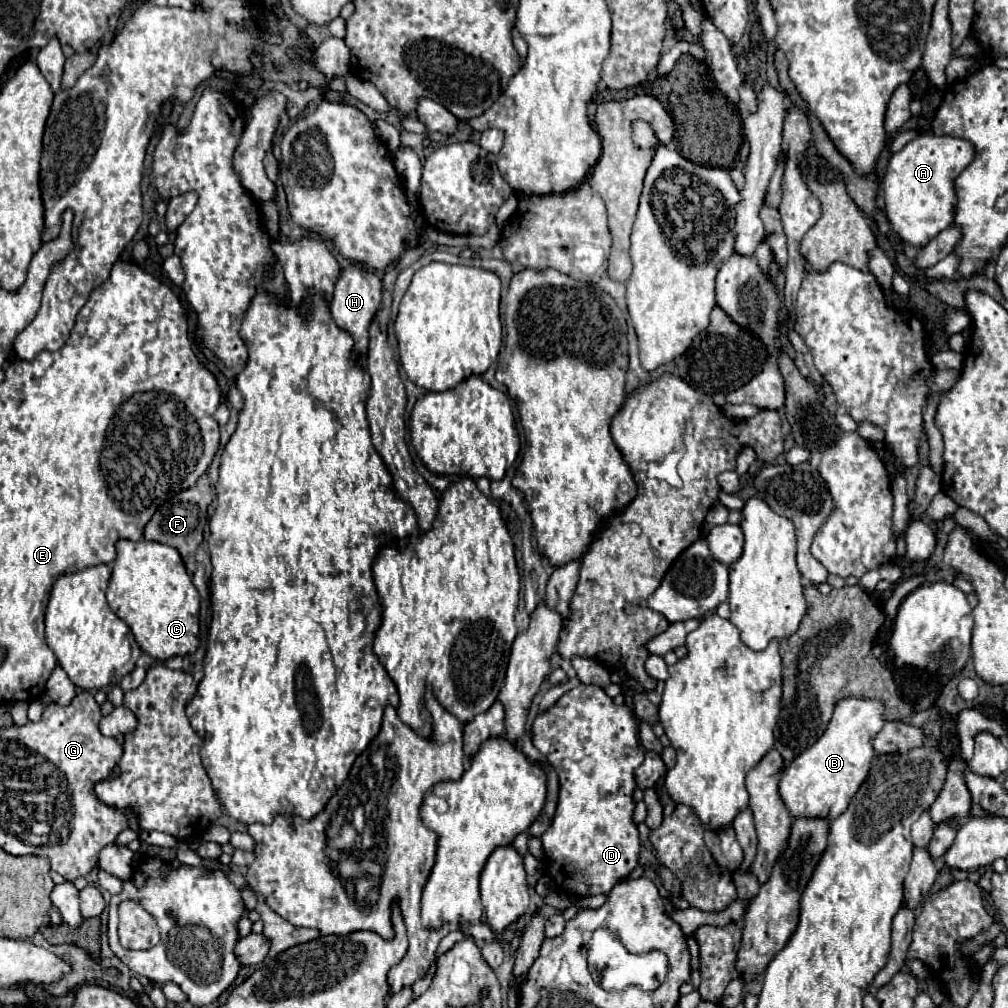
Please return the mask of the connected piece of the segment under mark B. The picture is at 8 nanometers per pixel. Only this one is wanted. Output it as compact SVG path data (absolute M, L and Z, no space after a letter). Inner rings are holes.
M842 699L834 709L828 731L810 749L800 753L788 765L788 769L782 773L778 791L780 791L780 797L782 797L788 813L794 819L820 817L820 819L832 821L832 819L840 817L846 811L852 795L858 791L860 783L868 777L868 767L872 765L872 759L876 755L876 751L870 747L870 739L884 727L884 723L886 723L884 721L884 705L880 701L876 701L876 699Z

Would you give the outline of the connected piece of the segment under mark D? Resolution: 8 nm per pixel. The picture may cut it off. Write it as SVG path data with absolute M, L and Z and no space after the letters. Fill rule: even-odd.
M578 685L564 693L554 707L538 715L532 723L532 743L548 759L560 779L560 799L550 829L540 837L542 849L548 857L546 875L550 881L574 895L608 895L608 891L628 877L638 865L640 839L638 827L632 821L634 813L634 769L644 761L644 747L638 741L638 723L628 705L614 705L614 701L596 685Z

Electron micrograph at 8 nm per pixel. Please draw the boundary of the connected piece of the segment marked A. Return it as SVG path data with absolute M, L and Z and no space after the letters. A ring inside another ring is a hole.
M920 135L890 157L886 175L882 179L886 203L884 211L894 233L904 243L924 247L940 231L952 225L956 207L954 181L972 163L972 159L972 143L956 137L936 135Z

